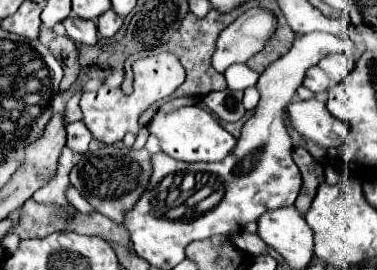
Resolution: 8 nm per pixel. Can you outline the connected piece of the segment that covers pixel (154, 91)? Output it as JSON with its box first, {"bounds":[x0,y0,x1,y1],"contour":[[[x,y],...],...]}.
{"bounds":[81,51,185,145],"contour":[[[169,51],[135,61],[133,73],[135,73],[135,83],[133,83],[131,95],[125,95],[121,89],[113,89],[107,85],[101,85],[97,91],[83,91],[83,97],[81,97],[83,121],[85,121],[87,129],[93,133],[93,137],[105,145],[113,145],[113,143],[121,141],[125,137],[125,133],[137,135],[141,127],[137,123],[139,115],[155,101],[167,99],[185,81],[183,65],[179,63],[177,55],[173,55]]]}

